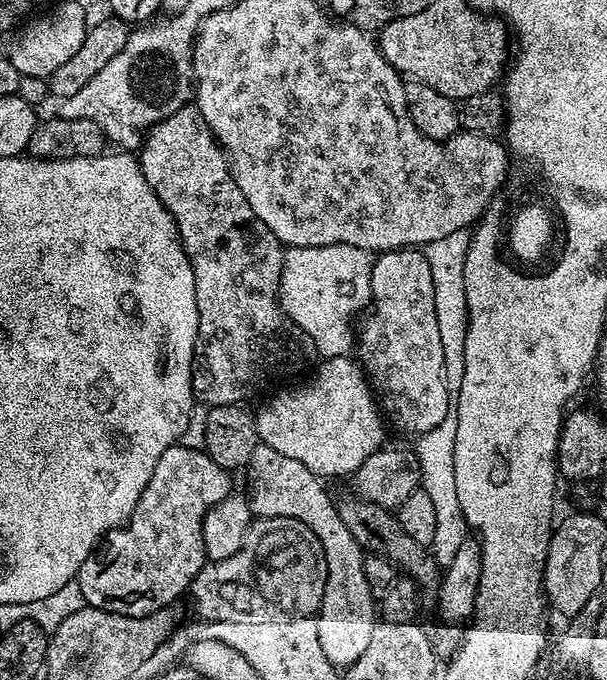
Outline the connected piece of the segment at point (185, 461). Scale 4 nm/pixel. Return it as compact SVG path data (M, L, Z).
M177 442L172 445L170 450L166 450L166 454L162 454L162 458L158 458L158 466L154 466L154 474L150 474L150 482L146 482L146 490L142 490L142 496L138 498L130 519L123 526L113 528L111 532L107 532L103 540L92 549L91 554L86 558L86 562L82 562L79 572L76 573L75 581L80 584L85 605L89 608L106 610L123 616L149 616L155 612L165 611L169 606L172 606L168 604L174 603L183 592L185 595L191 589L194 578L204 569L206 563L204 543L202 542L204 515L218 502L227 500L233 491L232 480L228 476L231 476L229 469L218 466L218 462L211 460L207 452L199 448L187 448Z

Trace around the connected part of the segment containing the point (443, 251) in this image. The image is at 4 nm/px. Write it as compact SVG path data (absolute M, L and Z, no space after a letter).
M463 228L423 249L428 260L430 278L434 284L434 314L438 320L438 338L444 355L444 371L449 377L459 377L464 370L464 338L468 328L468 311L464 302L464 255L468 249L469 229Z

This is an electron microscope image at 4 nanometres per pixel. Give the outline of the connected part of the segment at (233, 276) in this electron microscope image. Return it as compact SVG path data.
M189 106L170 114L162 122L158 122L154 127L148 129L139 149L138 159L140 169L150 182L150 190L158 194L162 206L172 215L176 223L176 230L180 235L180 244L184 248L185 254L194 272L194 294L198 302L198 334L196 335L196 345L192 351L192 394L201 405L217 408L227 404L243 405L244 400L251 398L255 392L260 392L271 380L280 380L283 376L292 376L304 364L304 344L306 348L306 337L291 320L284 314L284 309L280 306L280 274L282 272L282 262L284 261L285 249L282 247L280 239L250 210L250 202L238 190L238 186L232 177L232 169L228 166L228 158L224 154L224 149L214 138L214 134L206 126L199 108Z

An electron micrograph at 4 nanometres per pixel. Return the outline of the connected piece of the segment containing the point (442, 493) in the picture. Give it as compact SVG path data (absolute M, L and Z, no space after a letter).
M439 426L429 432L424 432L415 441L415 444L414 459L417 468L420 469L420 488L430 498L436 519L430 551L437 565L445 566L453 561L454 554L466 539L466 525L463 516L460 514L458 496L454 490L454 460L452 458L454 438L452 437L452 428Z

